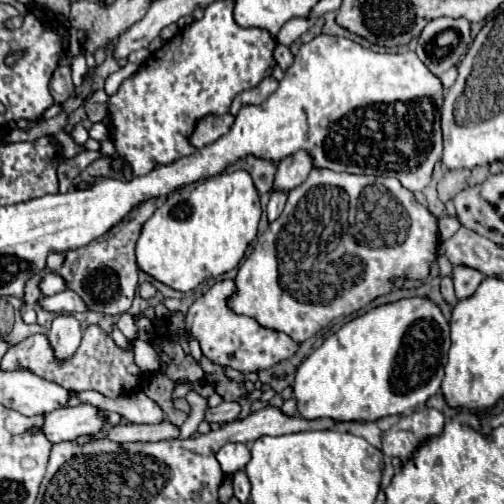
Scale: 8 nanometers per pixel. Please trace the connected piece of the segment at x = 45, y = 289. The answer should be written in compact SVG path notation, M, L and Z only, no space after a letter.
M46 274L44 276L44 280L40 282L40 290L42 290L42 294L56 294L56 292L60 292L60 290L64 290L64 288L68 288L68 284L60 278L60 276L56 276L56 274Z

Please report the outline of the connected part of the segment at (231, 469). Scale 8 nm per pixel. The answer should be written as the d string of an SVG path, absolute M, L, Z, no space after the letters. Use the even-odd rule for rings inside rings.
M224 444L218 450L216 458L226 474L236 474L238 470L244 470L244 466L250 462L250 450L246 444Z

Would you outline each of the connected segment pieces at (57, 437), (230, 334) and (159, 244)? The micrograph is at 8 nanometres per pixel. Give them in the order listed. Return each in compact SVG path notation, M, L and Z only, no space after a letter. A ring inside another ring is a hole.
M92 404L66 406L54 410L44 418L42 428L30 428L30 432L42 432L52 444L62 440L76 440L82 434L98 434L104 420L98 416L98 408Z
M226 278L222 282L216 282L206 294L202 294L200 298L194 300L194 304L188 308L186 314L180 312L170 312L170 316L162 322L162 328L158 332L158 336L166 336L166 338L194 338L198 340L202 354L220 366L230 366L236 368L240 372L258 372L258 370L268 370L274 364L292 358L300 344L294 342L288 334L272 330L272 328L264 328L262 324L258 324L254 318L250 316L242 316L236 314L230 306L228 306L228 298L236 294L236 282Z
M248 172L220 174L170 194L142 226L136 242L136 262L154 280L190 292L208 278L216 278L240 264L248 244L256 238L262 216L258 192Z

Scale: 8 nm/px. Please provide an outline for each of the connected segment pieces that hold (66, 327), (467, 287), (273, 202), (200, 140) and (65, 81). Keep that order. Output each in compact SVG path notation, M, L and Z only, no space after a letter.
M66 314L56 316L52 322L52 328L48 330L48 340L50 340L50 348L54 350L56 360L64 362L72 358L82 340L80 322L74 316L66 316Z
M454 266L452 278L454 278L454 290L456 290L458 300L470 298L480 286L480 282L484 280L484 276L478 270L472 270L466 266Z
M272 192L270 202L268 202L268 208L266 208L268 222L274 222L274 220L280 216L280 212L284 210L284 204L286 204L286 194L282 194L282 192Z
M210 114L210 116L204 116L194 126L194 132L190 136L190 144L194 148L202 148L202 146L212 144L216 138L220 138L222 134L226 134L230 130L232 122L234 122L234 116L232 114L222 114L222 116Z
M56 66L52 80L50 80L50 92L56 100L56 104L64 104L68 100L68 96L74 92L74 84L72 84L72 70L70 66Z

